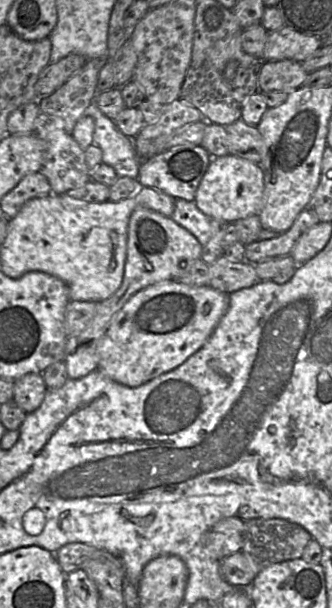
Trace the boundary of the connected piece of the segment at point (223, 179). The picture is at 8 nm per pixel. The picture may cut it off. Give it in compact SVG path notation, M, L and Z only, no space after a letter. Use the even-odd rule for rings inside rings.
M232 155L212 158L195 196L195 204L210 219L234 223L259 215L264 201L264 175L259 164Z

